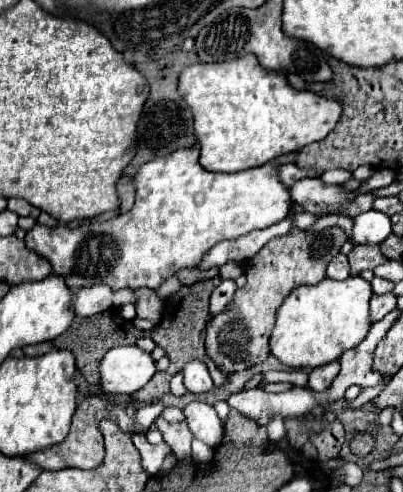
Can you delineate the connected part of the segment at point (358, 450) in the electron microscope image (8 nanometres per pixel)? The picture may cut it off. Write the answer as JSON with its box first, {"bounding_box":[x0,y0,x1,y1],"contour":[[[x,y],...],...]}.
{"bounding_box":[349,433,375,457],"contour":[[[357,433],[349,441],[351,453],[357,457],[367,457],[375,449],[375,437],[369,433]]]}

